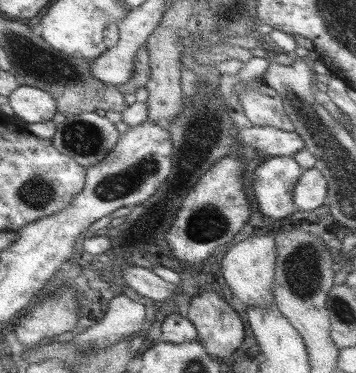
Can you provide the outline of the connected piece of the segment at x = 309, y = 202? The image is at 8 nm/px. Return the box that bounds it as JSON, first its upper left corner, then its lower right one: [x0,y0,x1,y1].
[292,168,328,211]

